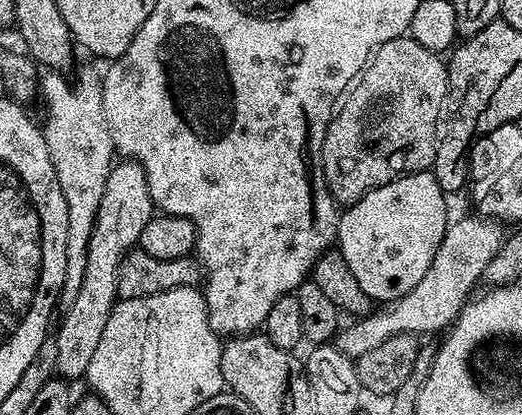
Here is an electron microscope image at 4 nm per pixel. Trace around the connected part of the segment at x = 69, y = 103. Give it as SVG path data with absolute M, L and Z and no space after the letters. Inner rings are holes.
M46 70L40 76L39 91L43 99L45 95L43 134L47 153L51 153L51 165L55 165L55 177L59 181L63 201L67 201L67 269L60 298L60 302L67 305L75 301L75 293L79 293L79 285L83 285L83 272L87 269L87 241L91 241L91 229L95 229L99 201L103 201L109 168L115 162L115 148L103 113L100 82L85 75L78 83L68 83L65 77Z

